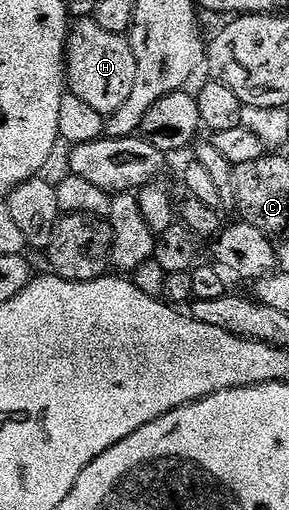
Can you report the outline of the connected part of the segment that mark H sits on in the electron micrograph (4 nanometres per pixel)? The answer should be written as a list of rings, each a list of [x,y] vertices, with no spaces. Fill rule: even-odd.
[[[93,19],[76,20],[67,34],[65,58],[65,85],[70,93],[84,103],[90,103],[95,110],[110,115],[127,102],[133,83],[137,83],[137,59],[130,40],[97,27]]]

